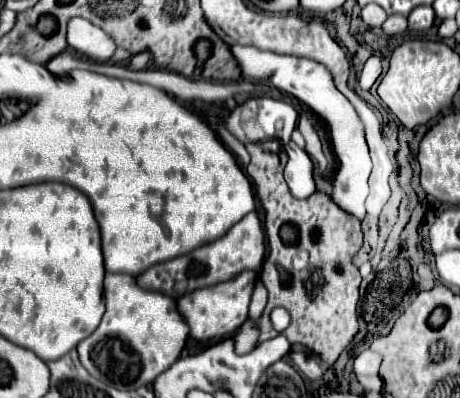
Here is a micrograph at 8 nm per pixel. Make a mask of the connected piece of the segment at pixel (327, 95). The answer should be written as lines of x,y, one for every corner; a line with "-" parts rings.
234,45
232,53
242,69
244,79
258,81
258,83
270,83
276,89
294,95
296,99
306,103
310,109
314,109
328,123
334,153
340,163
334,183
332,183
334,185
332,201
348,215
356,217
358,221
364,221
364,217
366,217
364,201
368,197
368,175
372,169
372,161
368,155
362,121
358,119
350,101
334,87
330,71
312,59
302,59
302,57
294,57
294,55
278,55
278,53
250,47
250,45

